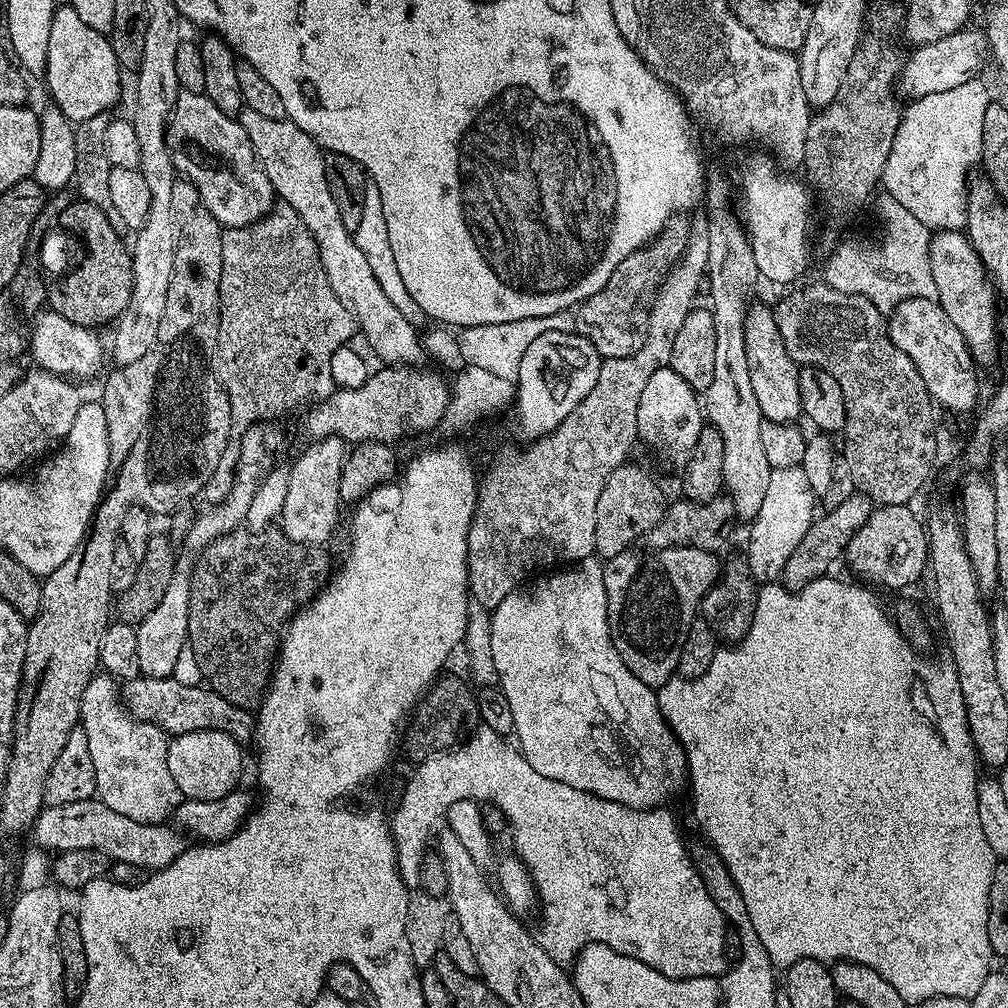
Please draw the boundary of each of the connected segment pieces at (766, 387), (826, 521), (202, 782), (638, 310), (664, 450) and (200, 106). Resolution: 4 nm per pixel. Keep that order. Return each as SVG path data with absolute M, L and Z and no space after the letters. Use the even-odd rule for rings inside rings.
M749 307L744 327L746 334L746 354L750 366L750 378L754 382L754 398L758 398L760 414L765 420L778 424L792 424L801 419L800 391L798 378L800 368L796 360L790 358L778 330L775 311L769 308Z
M855 494L837 508L825 511L823 513L825 516L817 515L812 521L810 530L806 530L806 538L802 538L802 542L798 542L794 554L790 554L790 559L786 561L779 583L786 588L795 590L810 586L810 582L821 580L823 576L829 575L830 569L828 567L836 559L840 560L845 555L847 546L854 538L855 532L867 522L873 509L874 501L869 496Z
M194 730L190 734L171 737L168 741L166 762L170 762L170 774L178 782L181 797L189 800L217 800L241 787L240 775L244 772L244 752L241 741L222 730Z
M680 218L673 219L651 244L622 258L622 262L618 262L618 270L610 274L610 282L606 282L598 294L579 305L580 320L586 327L592 328L591 335L598 341L601 357L632 356L642 350L648 337L648 312L652 308L652 297L668 275L669 268L684 252L689 235L689 225L684 225Z
M671 366L654 370L638 402L637 437L643 443L645 440L666 463L683 466L690 458L690 450L694 450L694 442L698 442L698 434L702 434L705 426L706 413L697 389L691 388L686 378L682 378L682 374L678 374Z
M181 91L168 124L168 149L172 152L172 164L177 173L196 187L202 202L206 202L206 210L210 210L210 214L214 214L214 218L224 228L241 228L261 220L265 214L272 211L272 183L256 157L246 130L242 130L239 119L222 114L222 110L218 110L218 106L214 106L208 96Z

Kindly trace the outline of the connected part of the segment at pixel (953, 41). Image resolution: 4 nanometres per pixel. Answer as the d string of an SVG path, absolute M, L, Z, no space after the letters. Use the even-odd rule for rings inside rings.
M961 30L938 38L938 42L922 44L911 49L912 53L906 56L900 69L898 88L905 97L919 98L954 90L954 86L962 86L966 81L973 79L976 72L984 64L986 58L986 44L976 32Z

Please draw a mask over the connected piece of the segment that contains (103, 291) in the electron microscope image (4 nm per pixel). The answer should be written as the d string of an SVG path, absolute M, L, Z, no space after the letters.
M114 233L114 240L100 240L100 238L86 238L83 244L85 250L83 262L71 272L61 275L54 284L54 290L49 291L47 303L51 311L62 314L62 318L70 318L70 322L81 324L87 328L99 329L99 324L111 325L120 319L122 313L132 297L132 253L125 237L121 233Z

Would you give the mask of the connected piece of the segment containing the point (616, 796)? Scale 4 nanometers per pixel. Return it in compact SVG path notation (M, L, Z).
M589 558L579 561L575 566L565 567L563 570L552 570L539 578L515 588L502 602L498 602L491 609L490 619L492 630L490 634L490 652L496 667L496 680L504 691L503 703L512 717L512 732L517 736L518 747L530 766L548 779L566 782L568 786L583 792L590 792L610 802L618 802L622 806L631 808L654 808L665 803L664 799L686 780L686 753L676 735L668 727L667 720L660 713L660 702L653 685L647 684L636 673L626 666L624 657L616 648L614 633L608 622L608 603L606 602L606 582L604 581L604 565L599 559Z

